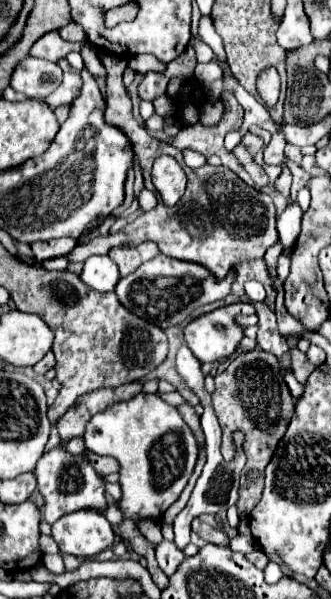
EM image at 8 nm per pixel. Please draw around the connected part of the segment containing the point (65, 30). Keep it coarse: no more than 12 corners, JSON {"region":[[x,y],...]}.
{"region":[[74,21],[62,27],[60,33],[66,41],[86,41],[82,27]]}

